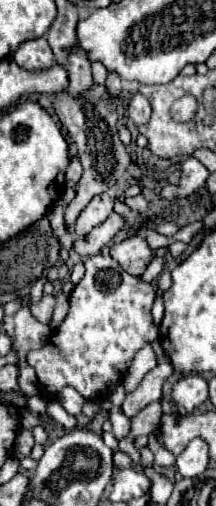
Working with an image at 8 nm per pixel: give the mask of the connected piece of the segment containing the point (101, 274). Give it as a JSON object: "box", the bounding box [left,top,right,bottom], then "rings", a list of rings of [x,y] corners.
{"box":[26,254,158,400],"rings":[[[104,254],[86,258],[84,266],[86,274],[70,294],[68,316],[44,346],[30,350],[26,356],[36,372],[38,388],[46,398],[56,398],[64,386],[72,386],[86,400],[104,400],[108,386],[124,378],[134,354],[158,338],[158,328],[150,314],[156,296],[152,284],[124,272]]]}

